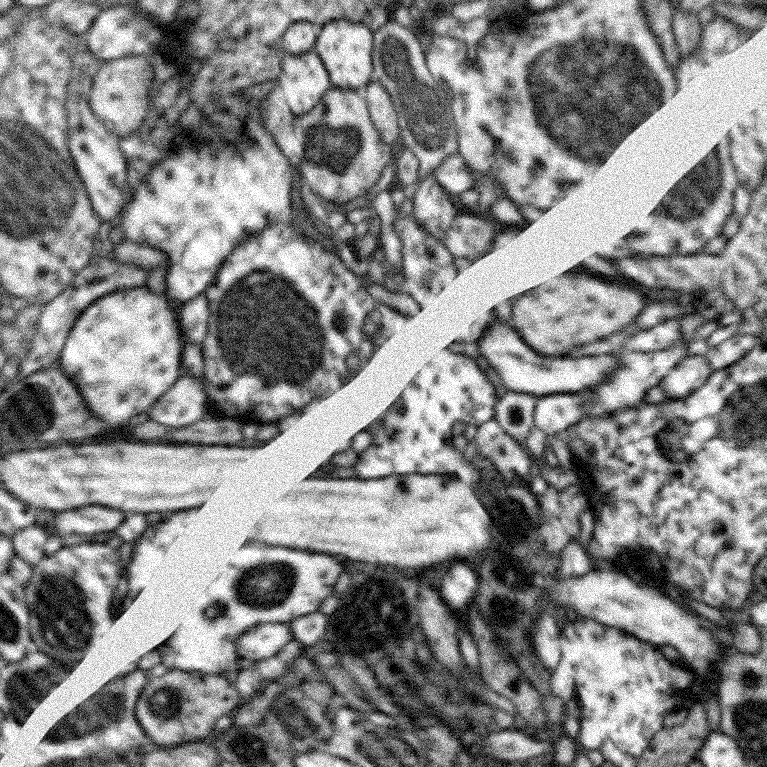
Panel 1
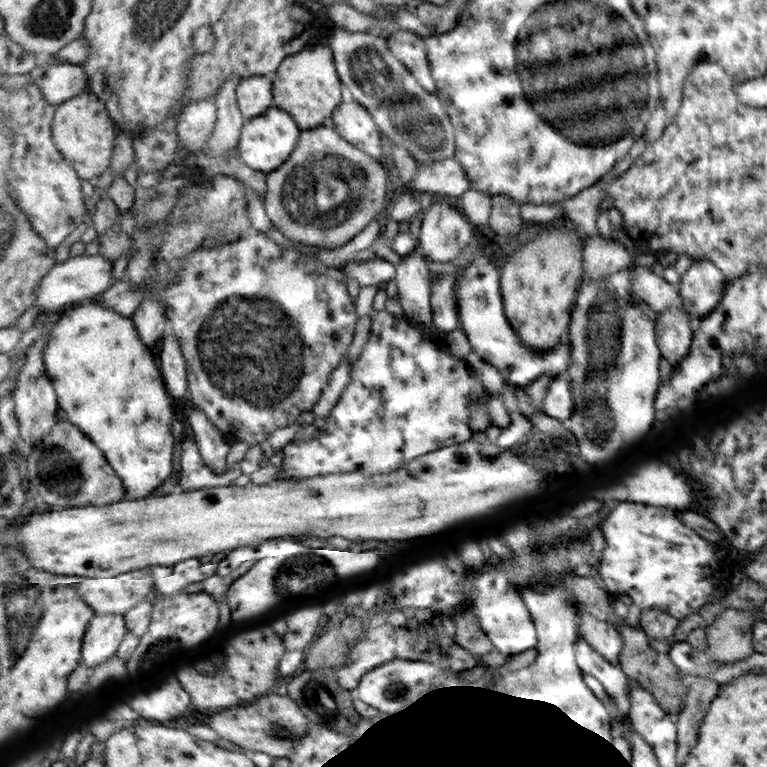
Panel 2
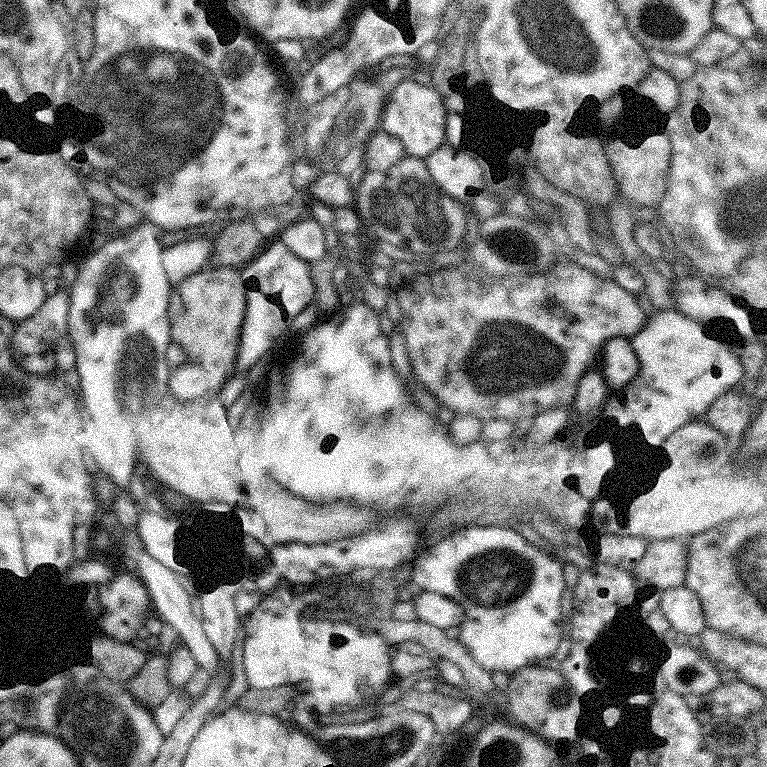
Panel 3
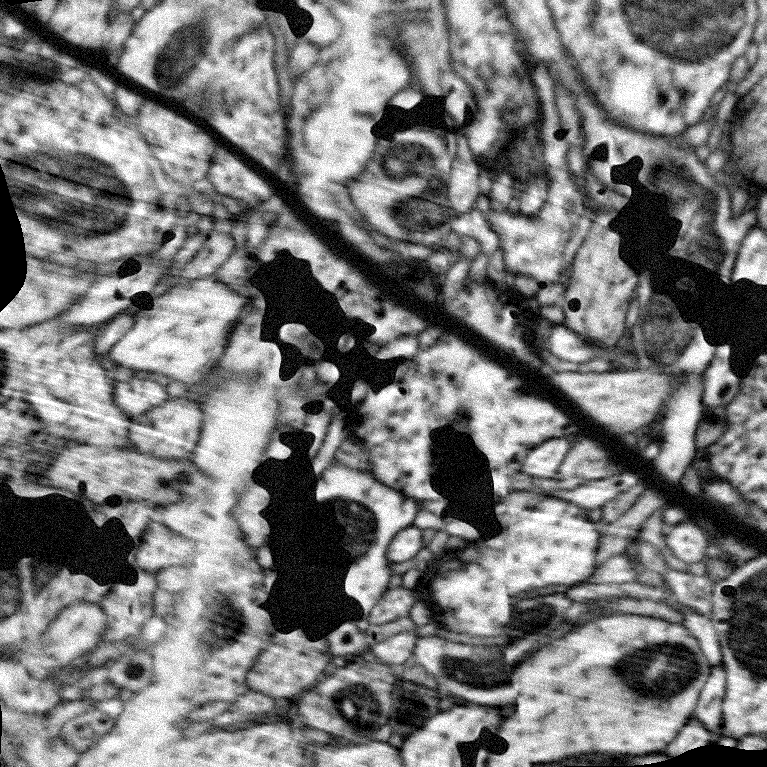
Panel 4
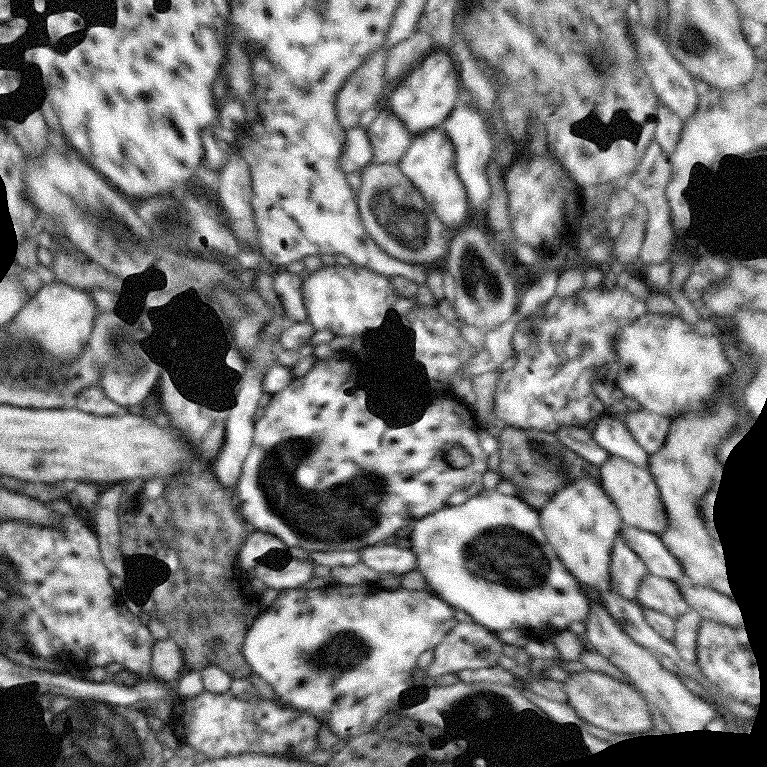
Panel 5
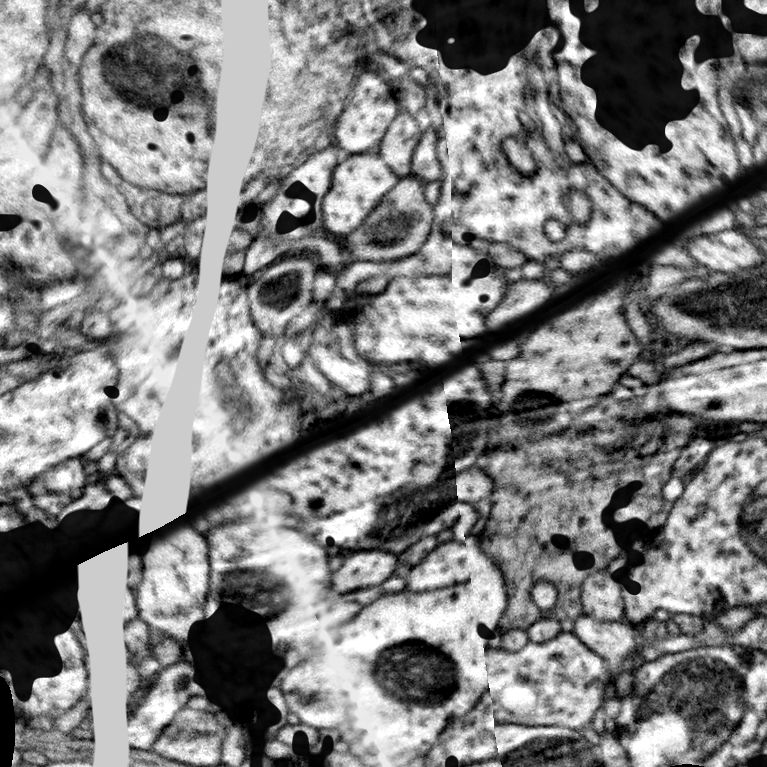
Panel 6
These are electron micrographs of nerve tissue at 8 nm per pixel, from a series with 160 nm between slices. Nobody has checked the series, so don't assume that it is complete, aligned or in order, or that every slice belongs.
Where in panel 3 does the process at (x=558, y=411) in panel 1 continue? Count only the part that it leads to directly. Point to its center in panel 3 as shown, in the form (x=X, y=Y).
(x=192, y=381)

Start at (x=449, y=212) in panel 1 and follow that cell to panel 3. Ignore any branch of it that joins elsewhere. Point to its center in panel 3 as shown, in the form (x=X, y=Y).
(x=305, y=239)

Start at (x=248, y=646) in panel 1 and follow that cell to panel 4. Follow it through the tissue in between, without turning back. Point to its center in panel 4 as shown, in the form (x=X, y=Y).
(x=407, y=546)

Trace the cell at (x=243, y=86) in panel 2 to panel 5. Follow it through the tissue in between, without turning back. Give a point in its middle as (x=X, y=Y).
(x=473, y=151)

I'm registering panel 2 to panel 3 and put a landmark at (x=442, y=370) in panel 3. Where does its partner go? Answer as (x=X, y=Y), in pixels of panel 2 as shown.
(x=307, y=368)

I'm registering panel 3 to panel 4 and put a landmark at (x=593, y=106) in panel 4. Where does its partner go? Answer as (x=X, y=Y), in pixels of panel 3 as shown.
(x=240, y=195)

